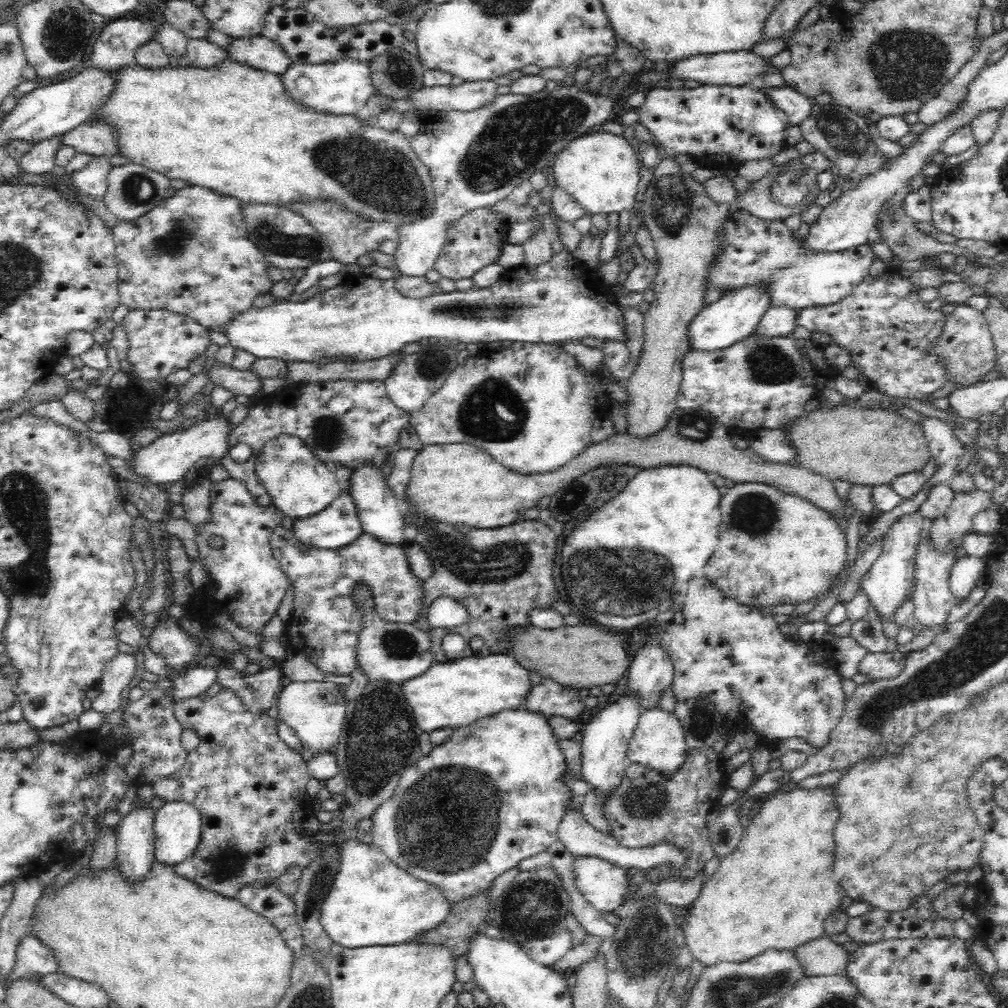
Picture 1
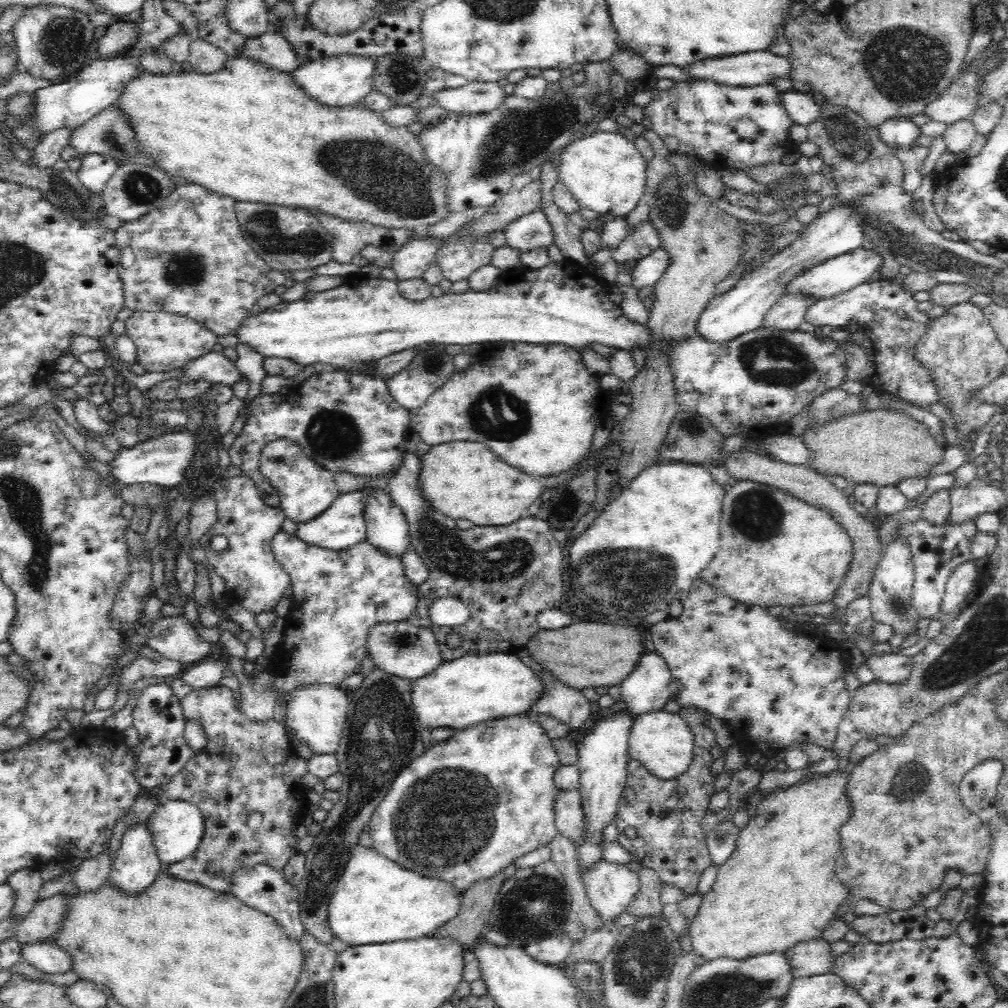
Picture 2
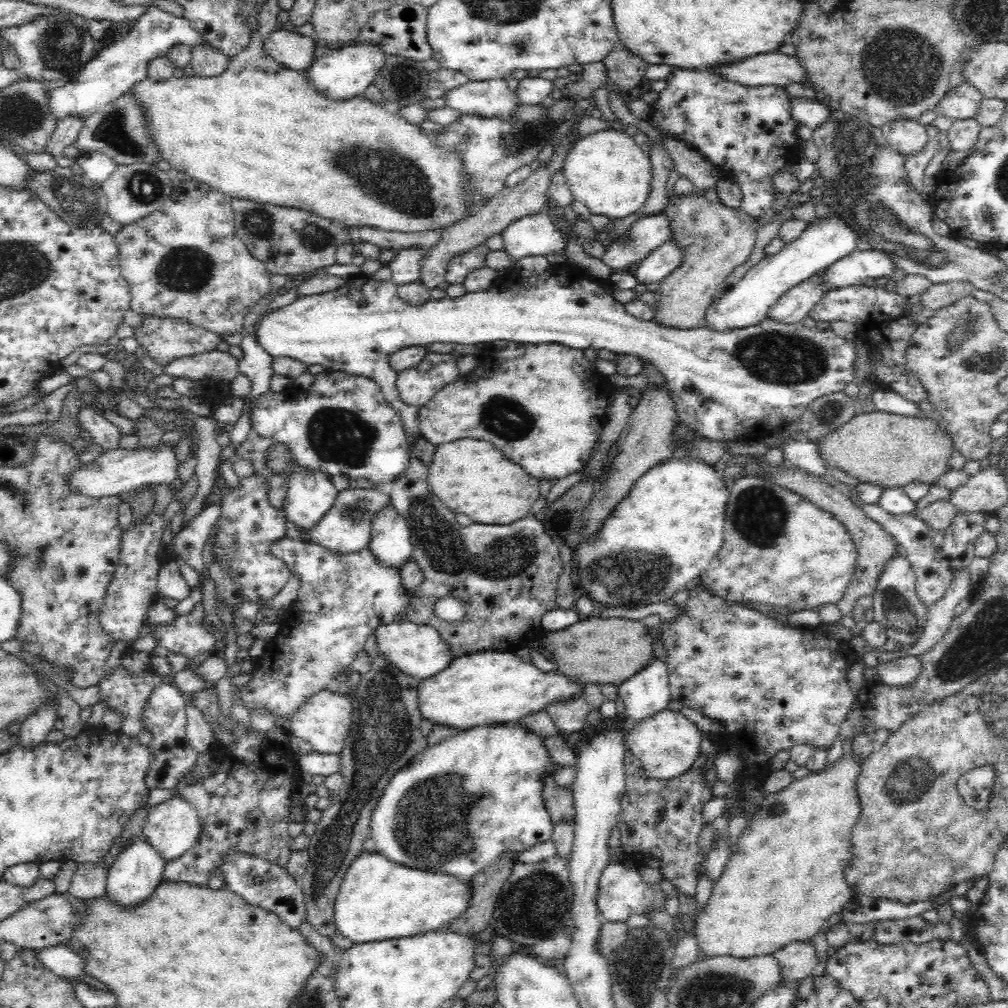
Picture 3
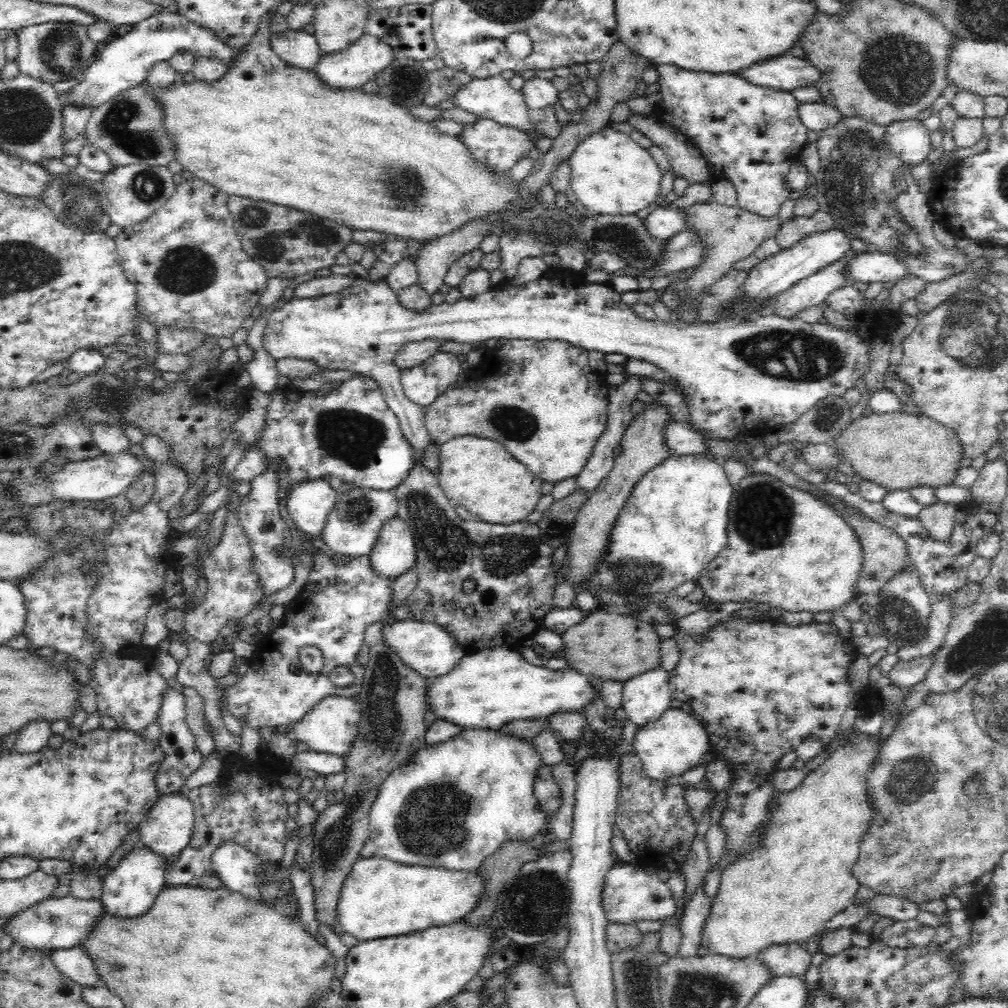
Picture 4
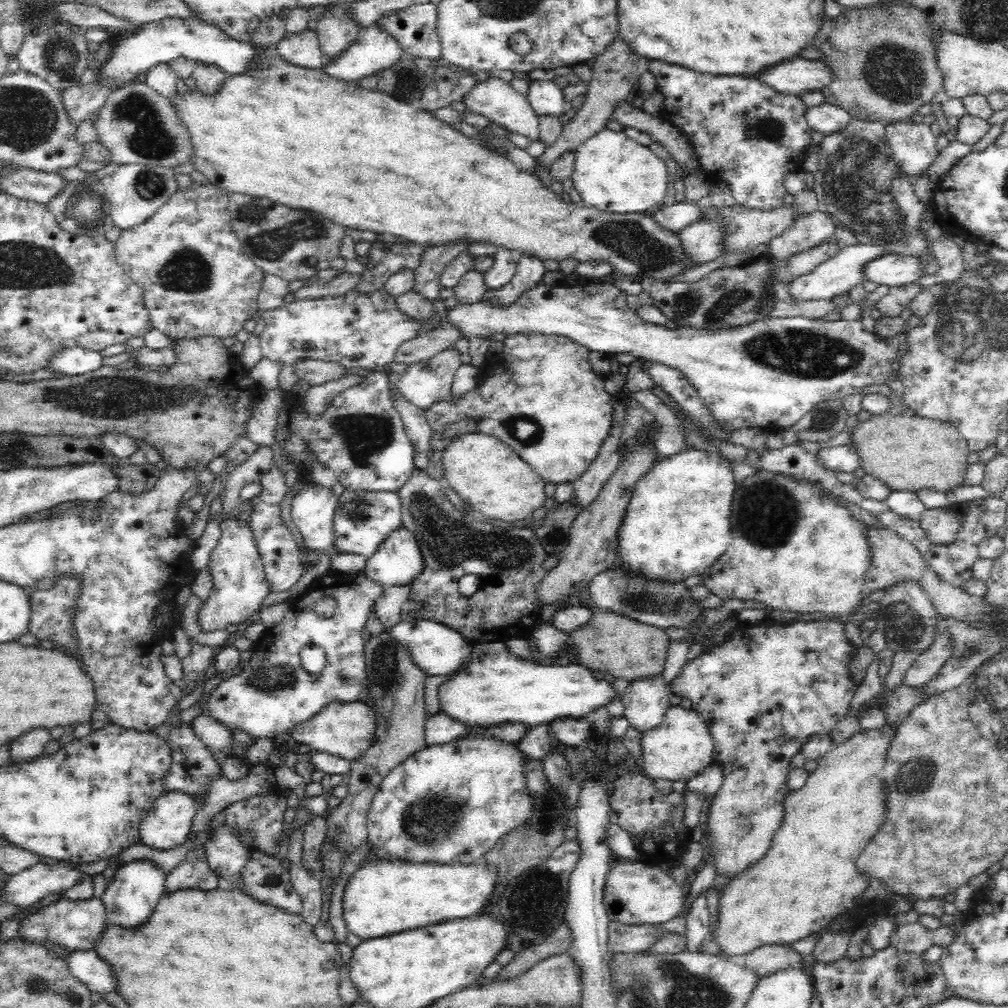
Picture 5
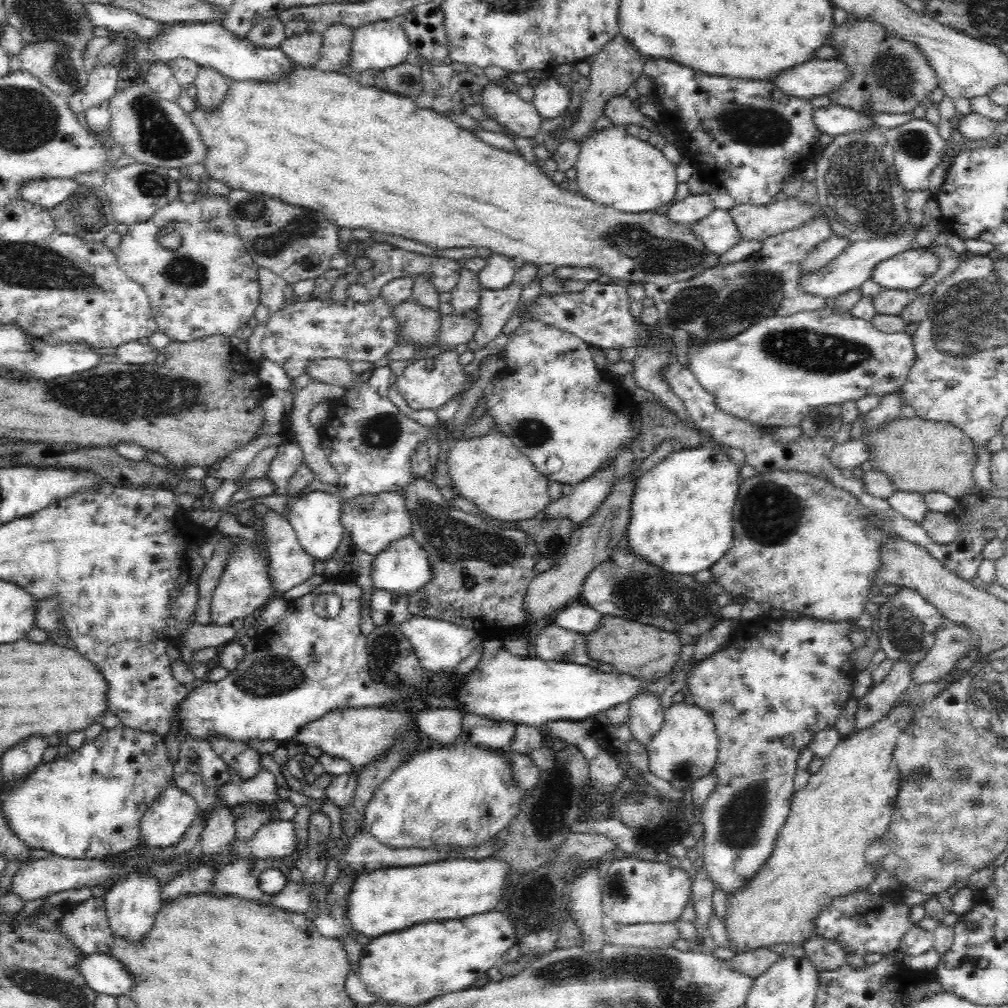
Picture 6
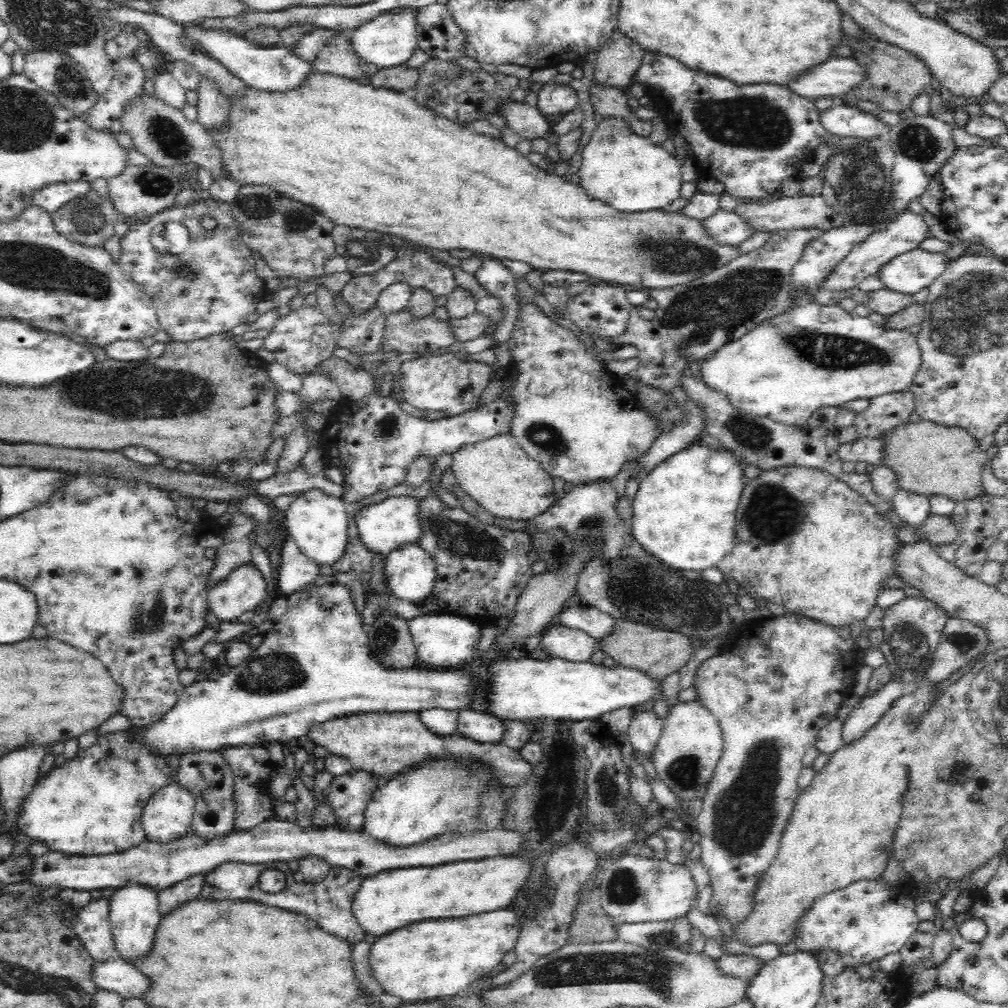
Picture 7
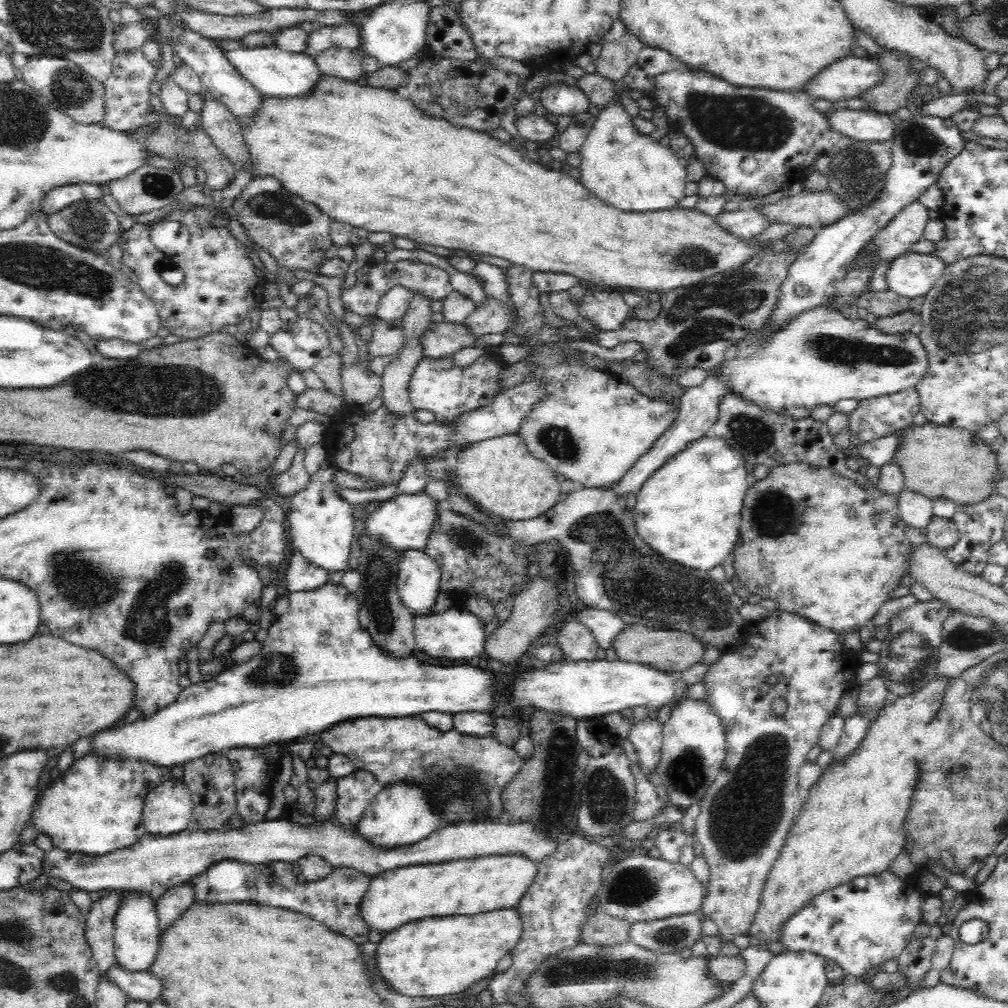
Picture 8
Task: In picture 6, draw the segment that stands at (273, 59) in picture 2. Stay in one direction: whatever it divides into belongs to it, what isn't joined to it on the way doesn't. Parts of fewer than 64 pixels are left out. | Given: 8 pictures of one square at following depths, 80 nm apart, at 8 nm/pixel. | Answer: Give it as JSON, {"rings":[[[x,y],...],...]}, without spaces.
{"rings":[[[316,29],[295,38],[285,39],[280,44],[280,48],[290,59],[300,63],[302,67],[314,67],[319,57],[324,30]]]}

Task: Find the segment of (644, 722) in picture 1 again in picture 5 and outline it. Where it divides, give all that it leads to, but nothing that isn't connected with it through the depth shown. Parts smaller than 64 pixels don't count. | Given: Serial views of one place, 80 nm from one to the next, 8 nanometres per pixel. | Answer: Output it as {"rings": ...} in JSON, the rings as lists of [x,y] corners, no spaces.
{"rings":[[[686,703],[669,706],[662,722],[654,730],[642,734],[640,746],[643,760],[640,769],[643,770],[644,774],[652,779],[664,778],[664,780],[670,780],[670,782],[674,782],[676,788],[684,786],[691,778],[702,774],[704,769],[715,762],[714,739],[712,739],[712,733],[710,733],[710,725],[700,717],[699,711]]]}

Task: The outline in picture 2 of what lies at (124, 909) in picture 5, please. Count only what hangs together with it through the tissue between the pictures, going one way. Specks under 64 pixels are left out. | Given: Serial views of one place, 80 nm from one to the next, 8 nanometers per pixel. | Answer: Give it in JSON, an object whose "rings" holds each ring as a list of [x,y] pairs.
{"rings":[[[147,822],[128,824],[121,838],[121,848],[114,854],[114,862],[110,872],[110,881],[122,894],[144,893],[155,882],[159,871],[164,868],[160,863],[152,833],[147,829]]]}

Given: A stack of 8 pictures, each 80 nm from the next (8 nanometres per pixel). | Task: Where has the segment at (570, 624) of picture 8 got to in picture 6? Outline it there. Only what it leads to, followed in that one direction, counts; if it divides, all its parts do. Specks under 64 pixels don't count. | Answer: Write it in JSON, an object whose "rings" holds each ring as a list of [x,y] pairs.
{"rings":[[[551,624],[537,633],[535,643],[538,658],[575,662],[581,665],[589,664],[588,642],[582,633],[572,632]]]}

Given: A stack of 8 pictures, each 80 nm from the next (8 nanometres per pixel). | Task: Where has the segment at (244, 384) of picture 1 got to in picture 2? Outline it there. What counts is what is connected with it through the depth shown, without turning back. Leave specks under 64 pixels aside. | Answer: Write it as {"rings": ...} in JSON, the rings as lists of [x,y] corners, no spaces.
{"rings":[[[207,352],[194,359],[188,366],[182,368],[183,379],[188,382],[206,381],[210,384],[222,384],[223,386],[235,386],[239,381],[246,379],[228,359],[225,353]]]}

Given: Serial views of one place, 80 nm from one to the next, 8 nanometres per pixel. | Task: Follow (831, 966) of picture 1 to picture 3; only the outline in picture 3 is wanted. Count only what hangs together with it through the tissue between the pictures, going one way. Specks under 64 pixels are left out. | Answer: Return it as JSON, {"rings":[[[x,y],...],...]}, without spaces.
{"rings":[[[810,940],[787,944],[773,955],[781,968],[782,978],[786,981],[803,980],[811,976],[820,964],[820,957],[816,955],[816,947]]]}

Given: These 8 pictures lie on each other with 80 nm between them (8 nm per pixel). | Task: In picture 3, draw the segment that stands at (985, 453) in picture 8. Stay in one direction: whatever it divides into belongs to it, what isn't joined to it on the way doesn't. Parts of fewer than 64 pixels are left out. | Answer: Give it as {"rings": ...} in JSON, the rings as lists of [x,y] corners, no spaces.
{"rings":[[[875,411],[853,416],[844,423],[814,443],[820,449],[825,470],[836,468],[860,483],[877,484],[883,488],[902,487],[914,481],[932,485],[938,476],[948,470],[948,458],[954,449],[952,440],[946,435],[944,428],[928,417],[916,418]]]}

